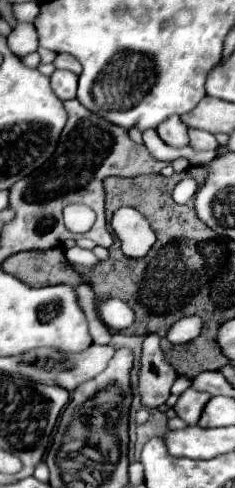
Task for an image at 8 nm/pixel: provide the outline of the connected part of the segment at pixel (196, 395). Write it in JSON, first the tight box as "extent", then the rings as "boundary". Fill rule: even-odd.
{"extent":[175,388,211,426],"boundary":[[[189,388],[179,396],[179,402],[175,404],[175,412],[179,418],[183,418],[187,424],[193,426],[193,424],[197,424],[201,412],[209,400],[211,400],[211,394]]]}

